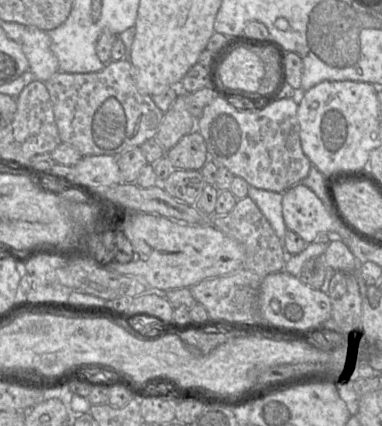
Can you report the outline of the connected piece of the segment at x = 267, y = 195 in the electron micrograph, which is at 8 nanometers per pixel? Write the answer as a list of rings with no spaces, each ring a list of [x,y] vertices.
[[[249,186],[248,197],[258,206],[284,247],[287,227],[282,214],[283,193]]]

